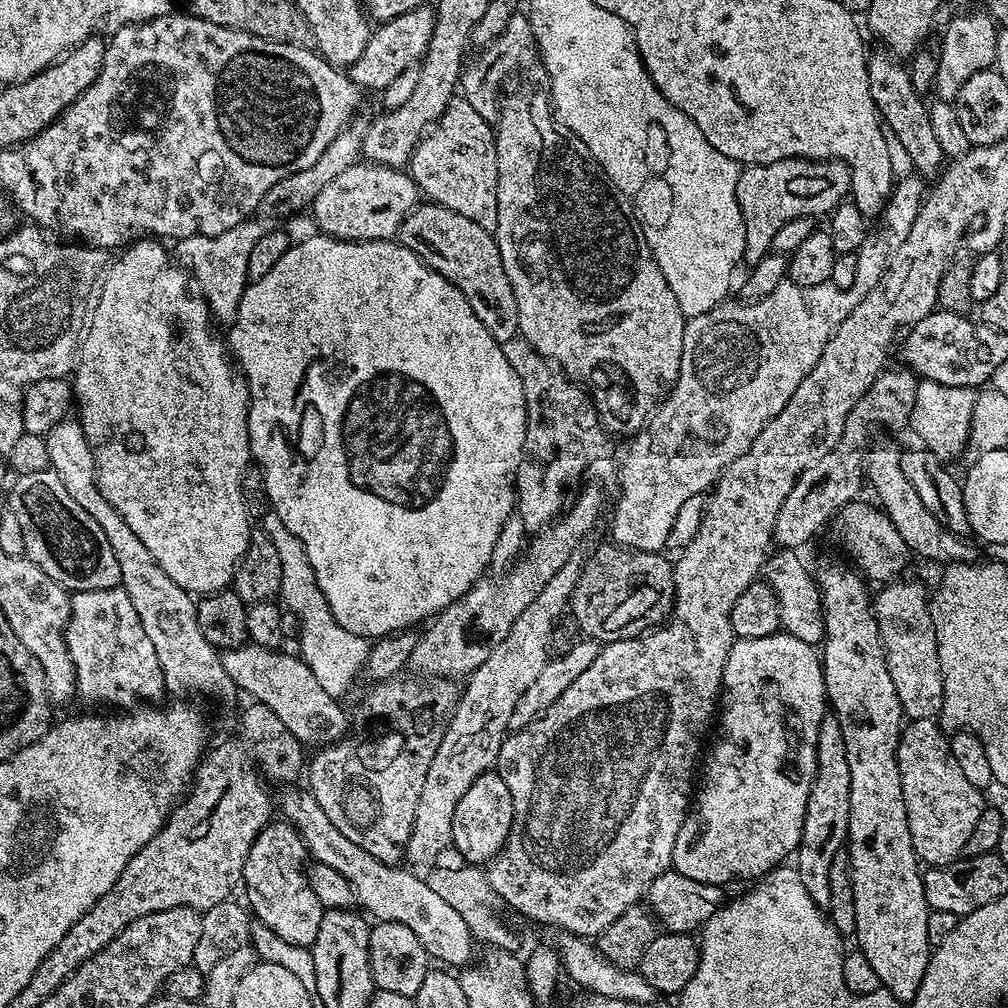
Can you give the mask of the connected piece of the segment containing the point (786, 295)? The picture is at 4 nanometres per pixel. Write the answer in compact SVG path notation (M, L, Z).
M919 174L899 177L893 183L884 209L856 253L858 274L854 274L854 282L850 286L839 288L829 282L803 289L785 282L776 287L774 294L766 294L766 298L736 304L725 302L706 314L691 317L685 323L678 378L663 403L649 416L648 423L631 437L629 444L632 445L620 468L620 497L616 500L616 513L612 516L611 539L615 543L622 548L633 548L635 552L660 552L667 545L679 508L689 498L704 496L715 485L720 473L750 450L754 438L758 438L765 426L783 410L786 402L790 402L802 378L814 370L818 358L822 358L822 350L826 350L826 342L830 342L838 326L842 326L854 306L858 306L858 302L862 302L874 286L878 286L892 261L892 255L910 235L925 195L926 180Z

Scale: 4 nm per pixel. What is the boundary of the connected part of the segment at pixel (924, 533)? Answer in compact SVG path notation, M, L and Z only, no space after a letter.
M888 440L882 441L877 448L875 445L866 461L866 480L870 488L872 484L879 507L883 508L890 522L894 522L894 527L898 530L902 542L906 542L909 553L913 557L921 556L924 560L937 560L940 566L973 563L977 559L977 545L946 530L946 526L942 526L942 522L938 522L938 518L934 518L934 514L926 510L922 498L918 498L914 486L910 486L910 478L906 478L902 470L901 455L902 448Z

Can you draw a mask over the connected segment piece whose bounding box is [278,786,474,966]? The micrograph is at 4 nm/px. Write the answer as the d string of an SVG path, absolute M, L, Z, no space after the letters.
M296 786L285 787L288 789L278 796L279 815L289 824L296 825L315 863L331 866L338 870L338 874L342 874L342 878L346 878L346 882L350 882L356 895L356 904L369 917L376 916L372 918L377 921L402 922L402 926L407 926L409 930L414 930L414 934L418 934L418 942L422 942L429 957L433 961L441 960L444 963L441 965L464 966L473 959L474 937L471 930L458 911L430 890L423 875L415 876L414 873L407 872L404 866L383 864L378 858L366 854L362 846L350 842L350 838L346 838L346 834L342 834L342 830L338 830L338 826L334 826L330 818L326 818L326 810L318 806L311 791L303 787L302 789L292 787Z

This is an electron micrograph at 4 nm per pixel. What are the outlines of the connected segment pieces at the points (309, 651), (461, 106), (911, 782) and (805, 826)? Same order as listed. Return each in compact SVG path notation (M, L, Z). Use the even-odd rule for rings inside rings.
M269 511L262 521L262 527L270 534L270 538L274 538L274 547L278 550L278 559L282 562L282 586L279 599L289 613L292 611L300 619L300 629L298 629L302 646L300 659L306 662L306 666L310 666L310 670L314 670L314 678L318 678L318 683L321 684L322 690L326 690L326 694L344 698L344 695L351 690L356 676L358 680L363 673L370 647L369 641L365 637L350 634L350 630L338 626L314 578L310 558L306 558L306 550L302 542L298 542L298 538L294 538L294 534L286 530L286 522L282 522L282 518L278 518L276 512Z
M453 98L445 108L445 112L437 118L434 124L431 125L420 137L420 141L416 144L416 148L411 154L411 160L406 165L407 171L412 177L412 181L416 183L416 187L431 203L440 204L443 208L454 210L454 214L462 214L462 218L470 218L474 222L478 222L478 226L489 230L495 229L498 222L498 162L496 161L496 137L494 128L489 121L482 118L482 114L478 114L478 110L474 110L474 106L470 106L470 102L466 102L462 98Z
M908 720L903 725L900 733L900 741L898 742L898 750L896 751L896 761L898 762L898 770L900 771L900 789L904 795L904 805L906 806L906 818L910 826L910 838L912 845L916 851L917 861L921 865L931 866L933 868L941 868L947 864L952 864L955 860L961 859L964 847L966 846L966 838L970 838L970 834L974 834L974 826L978 826L978 818L984 813L986 801L983 800L981 789L970 786L970 781L962 775L962 766L958 766L958 762L954 758L954 754L950 750L950 739L939 728L936 720Z
M826 714L818 728L818 746L816 747L816 773L810 786L810 794L806 802L806 814L802 822L800 847L794 853L794 867L798 878L802 878L802 886L806 886L810 898L819 908L827 909L830 902L830 865L834 863L834 854L845 847L850 826L850 758L846 754L846 738L842 738L842 726L835 714Z

